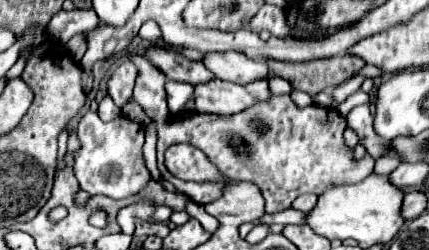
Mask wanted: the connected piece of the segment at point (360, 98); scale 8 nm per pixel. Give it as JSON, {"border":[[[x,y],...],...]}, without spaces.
{"border":[[[357,90],[355,94],[351,94],[347,100],[342,102],[338,108],[337,111],[344,117],[346,116],[346,110],[351,110],[351,108],[355,108],[357,104],[367,104],[369,102],[369,96],[363,92],[363,90]]]}

